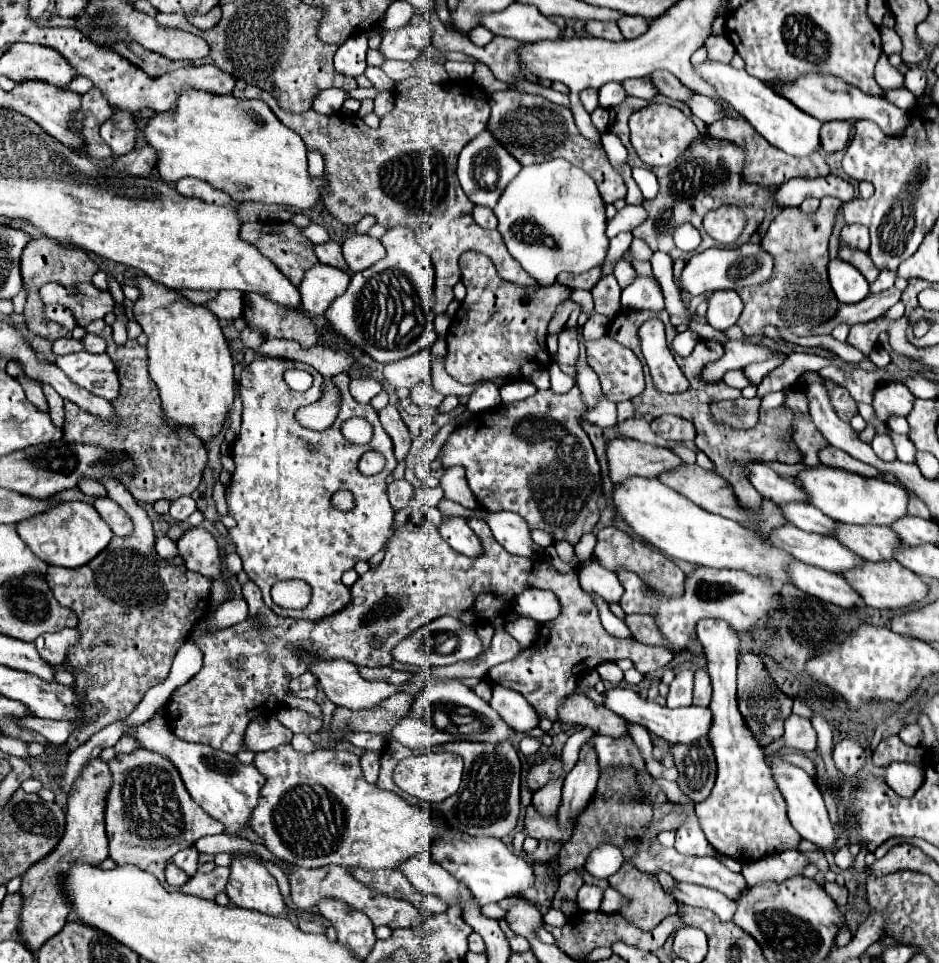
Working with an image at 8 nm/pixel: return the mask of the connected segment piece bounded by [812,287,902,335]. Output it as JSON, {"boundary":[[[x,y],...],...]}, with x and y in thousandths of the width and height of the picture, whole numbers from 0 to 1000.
{"boundary":[[[954,298],[944,300],[939,304],[927,304],[922,310],[909,317],[895,317],[895,323],[890,325],[890,331],[886,335],[878,335],[878,340],[869,340],[865,348],[884,348],[890,337],[914,337],[914,335],[927,335],[929,331],[939,329],[952,315],[958,313],[961,302]]]}

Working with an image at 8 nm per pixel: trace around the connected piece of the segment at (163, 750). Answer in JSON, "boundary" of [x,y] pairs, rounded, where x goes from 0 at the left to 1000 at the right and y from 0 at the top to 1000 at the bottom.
{"boundary":[[[164,742],[164,747],[160,747],[158,751],[153,751],[149,755],[136,757],[136,761],[141,761],[145,765],[145,769],[153,774],[153,778],[166,780],[175,786],[181,786],[181,790],[192,801],[202,828],[226,850],[230,850],[239,857],[241,867],[256,869],[258,861],[266,861],[266,846],[273,840],[275,826],[281,815],[281,805],[277,805],[277,801],[273,801],[271,792],[260,794],[253,790],[251,784],[230,780],[230,778],[226,778],[222,774],[213,774],[213,772],[198,772],[198,769],[190,767],[181,759],[179,751],[168,742]]]}

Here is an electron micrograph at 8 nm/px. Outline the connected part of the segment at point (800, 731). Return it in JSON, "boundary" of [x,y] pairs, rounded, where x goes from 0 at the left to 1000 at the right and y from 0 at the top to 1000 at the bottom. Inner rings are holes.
{"boundary":[[[843,740],[835,749],[835,759],[837,761],[832,767],[816,775],[816,784],[822,783],[835,775],[846,776],[846,778],[852,778],[852,780],[858,780],[858,782],[869,778],[869,759],[863,753],[863,747]]]}

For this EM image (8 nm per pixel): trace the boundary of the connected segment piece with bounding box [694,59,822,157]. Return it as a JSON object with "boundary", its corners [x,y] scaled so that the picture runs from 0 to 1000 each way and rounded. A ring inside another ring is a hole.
{"boundary":[[[748,63],[745,67],[739,67],[739,74],[756,86],[763,97],[775,105],[792,124],[801,128],[801,132],[824,153],[848,161],[848,163],[858,163],[865,157],[873,155],[873,132],[875,128],[860,117],[850,113],[846,107],[841,107],[837,101],[824,97],[822,90],[812,86],[805,80],[799,80],[793,73],[782,72],[777,66],[763,65],[763,63]]]}

